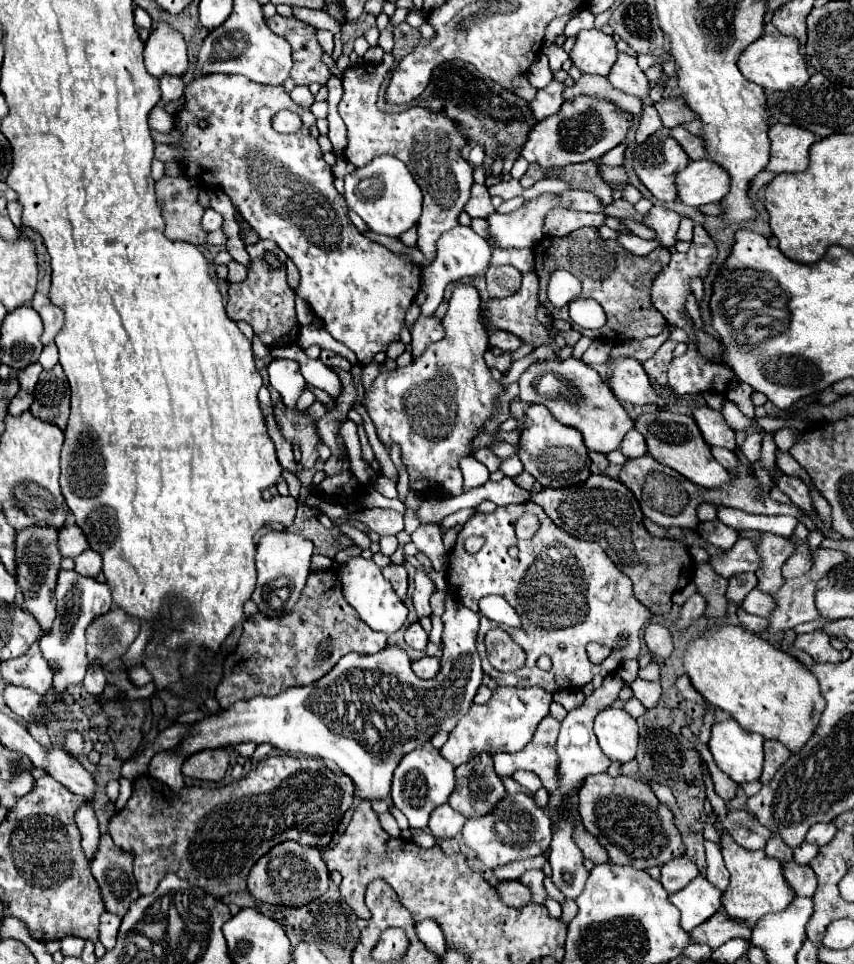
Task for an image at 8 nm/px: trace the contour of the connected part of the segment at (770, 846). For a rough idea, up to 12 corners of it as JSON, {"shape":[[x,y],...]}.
{"shape":[[771,835],[767,841],[769,857],[791,861],[791,847],[783,845],[781,837]]}

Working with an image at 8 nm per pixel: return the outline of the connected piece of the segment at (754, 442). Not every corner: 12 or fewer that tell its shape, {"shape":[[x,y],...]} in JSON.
{"shape":[[759,427],[753,435],[747,435],[743,455],[751,465],[761,459],[763,429]]}

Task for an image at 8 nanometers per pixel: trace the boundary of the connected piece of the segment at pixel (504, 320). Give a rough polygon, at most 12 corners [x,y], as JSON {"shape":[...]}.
{"shape":[[525,273],[517,293],[487,299],[485,327],[535,347],[549,333],[537,321],[537,275]]}

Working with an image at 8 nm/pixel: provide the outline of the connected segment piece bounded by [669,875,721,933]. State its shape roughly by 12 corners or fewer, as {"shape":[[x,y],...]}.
{"shape":[[699,875],[669,895],[689,933],[719,911],[721,891]]}

